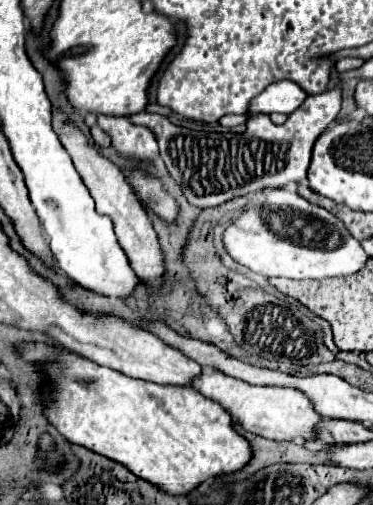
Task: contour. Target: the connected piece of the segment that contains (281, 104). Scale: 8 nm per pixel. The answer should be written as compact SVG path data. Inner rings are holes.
M279 81L275 85L269 85L259 97L255 97L247 115L253 115L253 113L267 113L267 115L285 113L285 115L289 115L305 101L305 97L307 95L303 93L303 89L299 89L299 85L295 85L291 81Z

